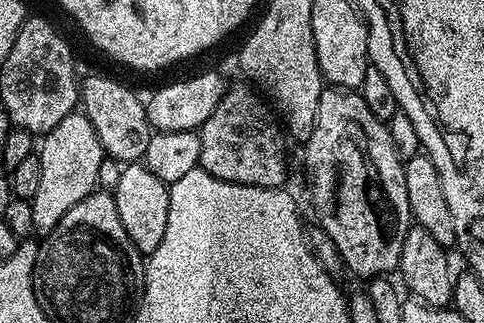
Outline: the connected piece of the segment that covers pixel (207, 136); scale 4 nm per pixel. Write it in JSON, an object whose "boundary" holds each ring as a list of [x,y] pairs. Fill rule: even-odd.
{"boundary":[[[227,86],[220,105],[212,109],[212,117],[208,117],[198,131],[198,166],[220,181],[253,187],[282,187],[286,179],[287,143],[283,128],[267,100],[253,86],[245,86]]]}

